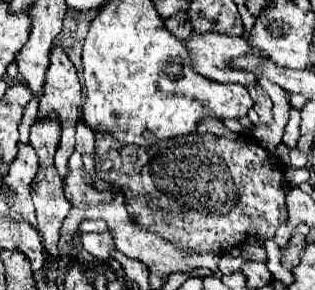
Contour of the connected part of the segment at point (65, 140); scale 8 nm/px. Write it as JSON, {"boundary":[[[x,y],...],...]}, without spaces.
{"boundary":[[[54,48],[52,56],[50,56],[50,66],[48,66],[48,72],[46,72],[46,84],[44,84],[44,90],[42,90],[42,96],[40,96],[38,120],[46,120],[50,116],[56,116],[60,120],[62,138],[58,142],[54,164],[56,164],[56,170],[58,170],[62,180],[66,180],[66,176],[68,176],[68,158],[74,152],[74,126],[78,122],[80,102],[82,102],[82,86],[78,82],[76,68],[72,66],[72,62],[68,60],[68,56],[64,54],[62,48]]]}

